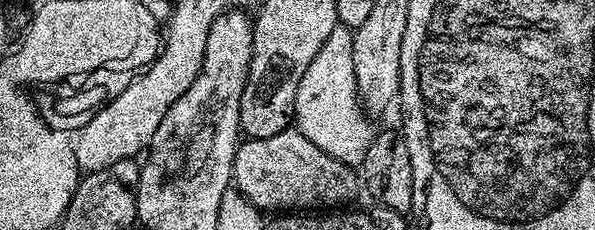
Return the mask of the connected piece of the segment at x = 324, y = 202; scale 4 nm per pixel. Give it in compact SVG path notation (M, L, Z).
M288 129L281 133L273 133L273 137L264 139L247 139L240 142L235 150L235 160L231 170L234 190L246 197L260 212L271 213L306 212L308 209L335 209L338 203L347 203L358 191L361 191L361 179L356 168L347 163L337 161L337 157L329 157L309 137L305 137L297 129Z

